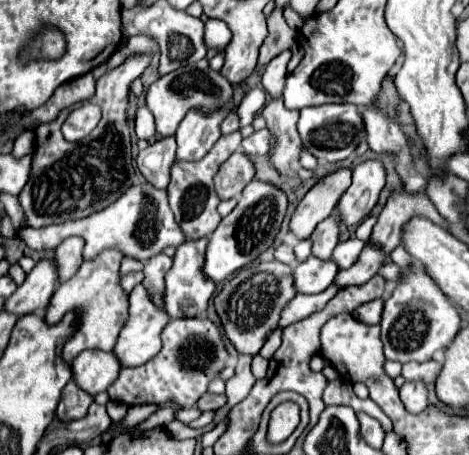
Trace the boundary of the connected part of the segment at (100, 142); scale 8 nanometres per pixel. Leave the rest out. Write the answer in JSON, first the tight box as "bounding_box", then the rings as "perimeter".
{"bounding_box":[18,55,150,229],"perimeter":[[[136,55],[126,59],[124,65],[108,71],[104,77],[98,79],[96,93],[90,99],[90,103],[102,107],[102,119],[86,139],[78,143],[68,143],[62,137],[60,127],[66,119],[68,109],[62,111],[56,121],[46,123],[42,127],[44,133],[40,133],[40,125],[36,127],[34,131],[36,151],[32,157],[30,179],[18,195],[28,227],[38,229],[68,219],[88,217],[114,203],[128,187],[132,187],[136,169],[132,161],[132,139],[130,139],[128,115],[126,115],[128,93],[130,93],[130,83],[142,75],[148,63],[150,57]]]}

